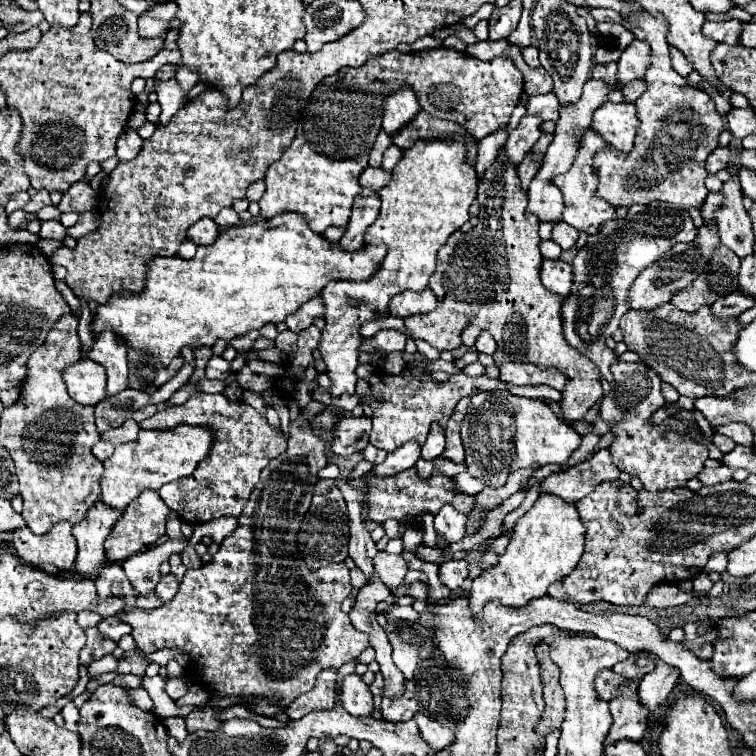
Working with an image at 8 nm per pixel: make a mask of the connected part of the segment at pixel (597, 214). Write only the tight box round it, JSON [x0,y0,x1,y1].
[555,130,617,236]

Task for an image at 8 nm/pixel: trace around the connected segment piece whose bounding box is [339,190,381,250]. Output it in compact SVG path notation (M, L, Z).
M361 190L355 196L347 232L339 242L345 250L359 250L365 244L363 234L367 232L367 226L371 226L371 222L375 222L375 218L379 216L379 208L381 208L381 198L377 192Z

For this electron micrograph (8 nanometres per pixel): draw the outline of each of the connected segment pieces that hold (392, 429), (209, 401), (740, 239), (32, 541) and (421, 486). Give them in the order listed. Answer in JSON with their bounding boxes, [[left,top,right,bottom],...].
[[361,350,505,452],[139,390,287,524],[715,178,753,258],[13,522,77,570],[363,470,475,526]]

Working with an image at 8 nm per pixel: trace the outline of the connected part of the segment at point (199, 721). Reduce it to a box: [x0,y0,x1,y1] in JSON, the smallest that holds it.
[185,708,221,732]

